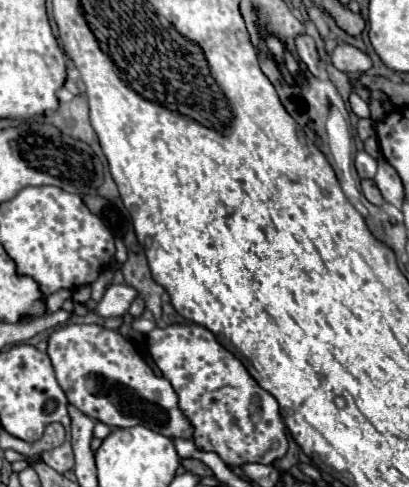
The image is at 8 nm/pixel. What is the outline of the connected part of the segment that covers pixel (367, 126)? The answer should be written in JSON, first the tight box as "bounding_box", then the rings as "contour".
{"bounding_box":[356,119,376,141],"contour":[[[360,119],[358,121],[358,127],[356,127],[356,133],[362,141],[366,141],[368,137],[376,137],[376,131],[374,131],[374,121],[372,119]]]}

